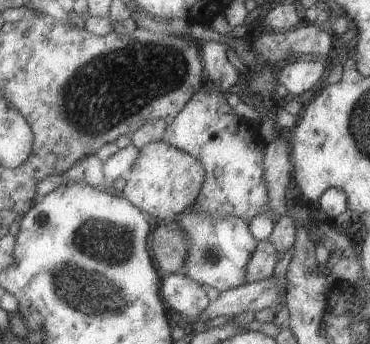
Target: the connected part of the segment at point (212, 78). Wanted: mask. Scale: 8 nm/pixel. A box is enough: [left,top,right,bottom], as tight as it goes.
[202,42,240,91]

